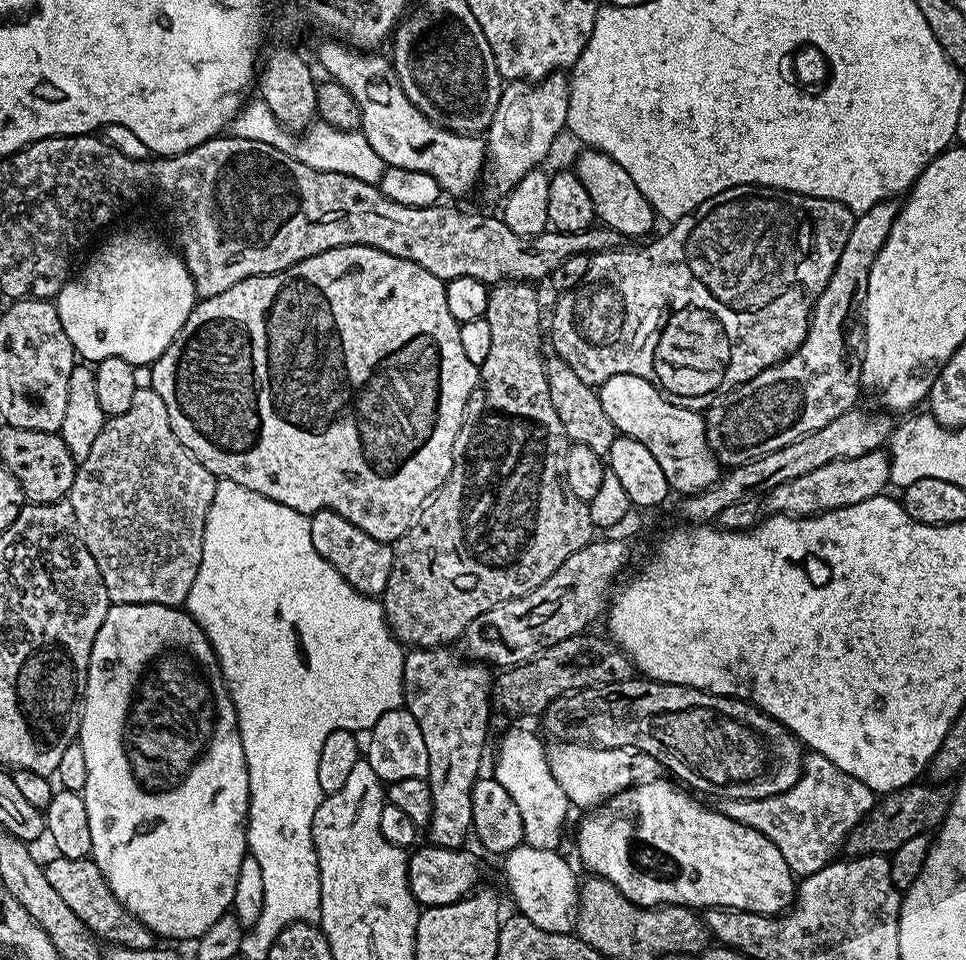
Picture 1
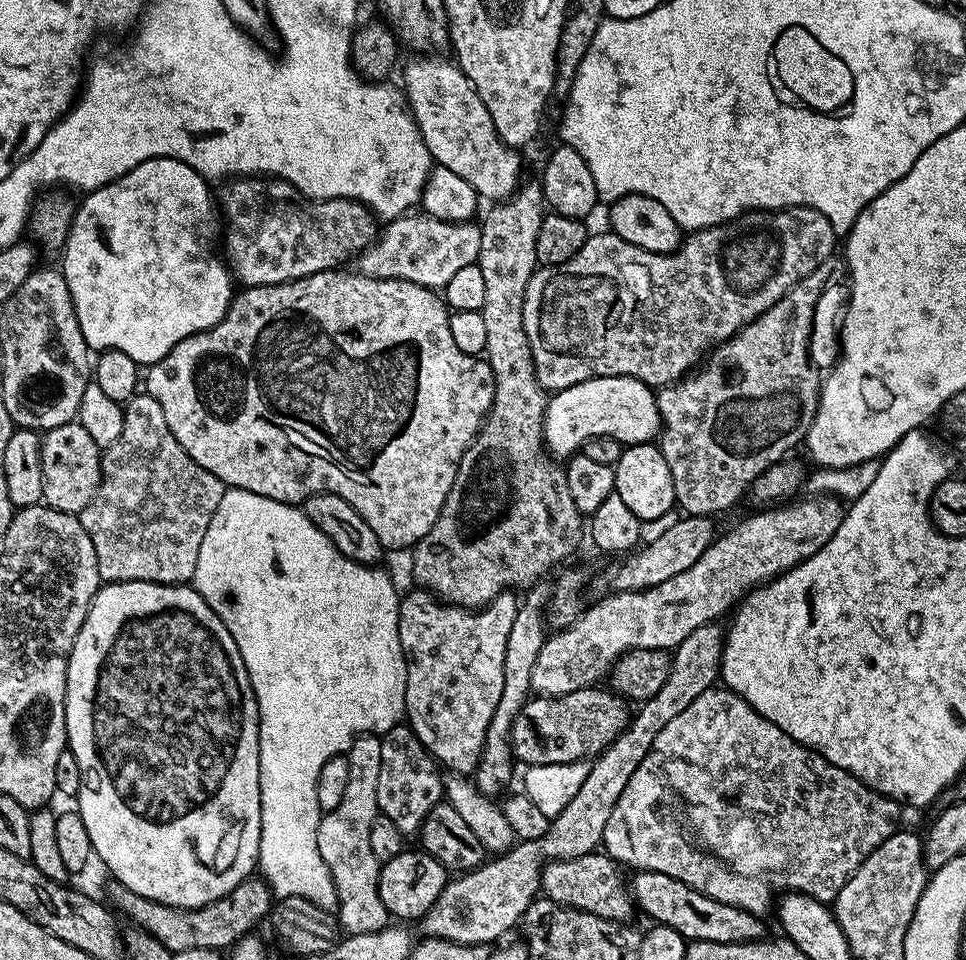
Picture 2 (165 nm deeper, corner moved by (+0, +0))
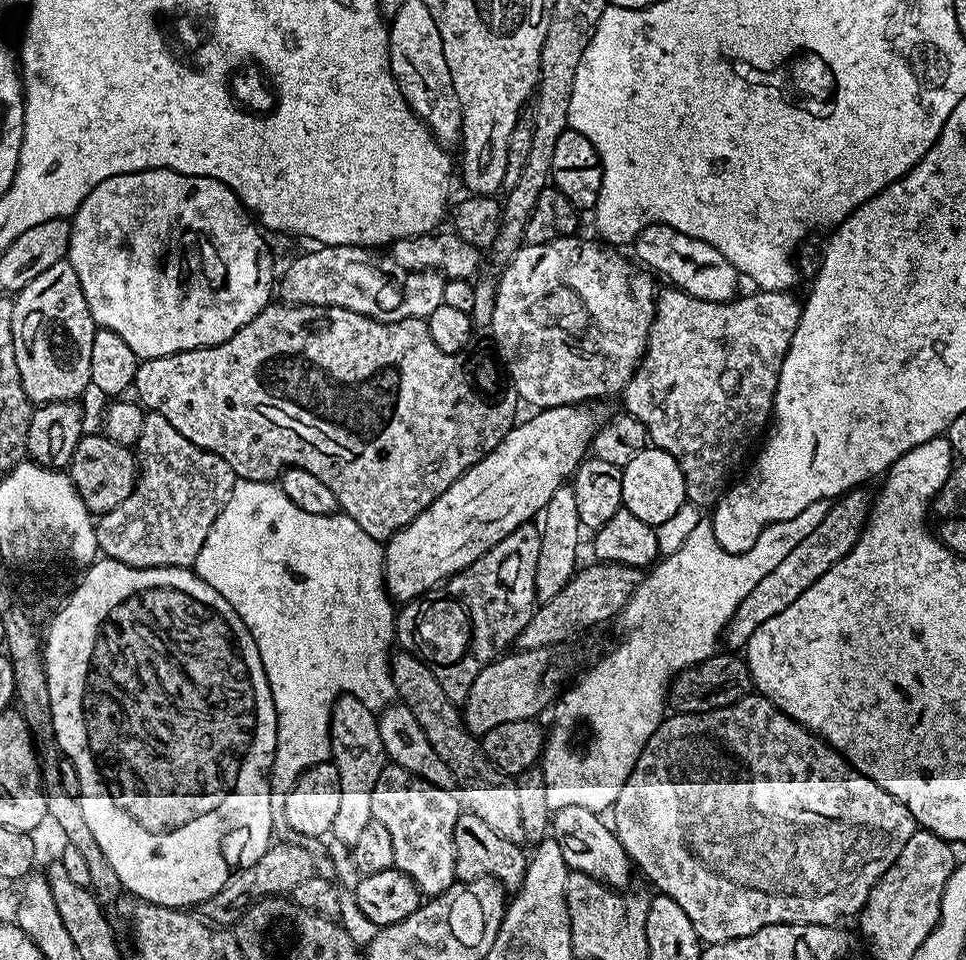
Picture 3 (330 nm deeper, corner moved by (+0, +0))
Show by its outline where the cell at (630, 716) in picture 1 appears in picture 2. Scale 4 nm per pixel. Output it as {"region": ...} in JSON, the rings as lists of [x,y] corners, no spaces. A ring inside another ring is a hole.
{"region":[[[593,686],[565,696],[533,695],[522,706],[512,727],[512,754],[521,765],[565,764],[595,758],[626,728],[625,701],[617,693]]]}

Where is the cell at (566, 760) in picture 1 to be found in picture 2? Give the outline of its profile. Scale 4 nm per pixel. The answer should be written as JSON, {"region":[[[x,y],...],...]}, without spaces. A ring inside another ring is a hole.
{"region":[[[723,686],[708,688],[698,698],[694,698],[690,706],[668,722],[665,728],[654,738],[653,746],[646,754],[641,764],[634,770],[633,776],[626,783],[626,788],[618,798],[617,805],[613,808],[610,820],[606,824],[602,848],[617,864],[627,866],[632,870],[642,872],[657,872],[670,874],[678,882],[714,898],[718,902],[726,902],[730,906],[738,906],[750,914],[763,917],[768,907],[773,907],[771,900],[772,891],[776,894],[789,892],[802,892],[805,896],[813,896],[815,900],[825,902],[835,901],[842,890],[842,886],[858,870],[858,866],[869,856],[886,838],[890,838],[898,831],[896,824],[900,820],[901,805],[891,800],[889,796],[874,791],[858,778],[854,778],[846,770],[826,762],[818,753],[812,752],[806,746],[794,742],[790,734],[778,730],[774,722],[762,718],[747,704],[742,697],[734,694]]]}

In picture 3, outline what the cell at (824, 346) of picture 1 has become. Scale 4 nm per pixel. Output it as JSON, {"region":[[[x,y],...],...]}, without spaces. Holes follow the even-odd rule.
{"region":[[[683,290],[671,291],[672,292],[666,293],[665,296],[663,293],[662,296],[662,315],[659,317],[658,320],[658,328],[660,324],[660,337],[658,337],[657,340],[655,337],[655,339],[653,339],[651,343],[649,343],[646,349],[646,355],[644,359],[640,361],[639,368],[637,368],[636,372],[632,375],[631,380],[629,380],[626,387],[624,387],[622,399],[624,399],[625,406],[628,407],[625,408],[627,415],[637,416],[637,418],[639,418],[639,420],[641,420],[641,422],[643,422],[648,428],[649,441],[651,441],[651,443],[655,445],[655,447],[661,448],[662,450],[666,450],[667,452],[669,452],[669,454],[671,454],[675,458],[675,460],[680,463],[680,468],[684,471],[684,481],[686,482],[686,490],[688,491],[688,500],[699,506],[706,506],[706,504],[708,504],[707,506],[712,506],[715,505],[721,493],[725,491],[726,485],[729,483],[728,475],[731,474],[732,467],[734,467],[735,464],[743,458],[744,451],[746,451],[747,448],[750,447],[752,444],[752,439],[754,439],[756,435],[758,435],[757,437],[759,437],[761,433],[765,431],[766,425],[769,423],[770,413],[772,412],[772,399],[776,397],[776,387],[778,386],[778,374],[780,373],[780,367],[782,366],[782,362],[784,361],[784,355],[786,354],[786,350],[788,349],[788,347],[790,346],[790,342],[792,341],[792,335],[794,334],[794,330],[796,329],[796,327],[798,326],[798,322],[800,321],[800,310],[802,304],[800,300],[796,301],[795,298],[791,296],[791,291],[788,290],[785,290],[783,292],[765,292],[763,290],[756,290],[756,293],[754,293],[753,296],[742,297],[743,295],[741,295],[739,298],[733,299],[731,302],[700,300],[696,296],[689,296],[688,293]]]}

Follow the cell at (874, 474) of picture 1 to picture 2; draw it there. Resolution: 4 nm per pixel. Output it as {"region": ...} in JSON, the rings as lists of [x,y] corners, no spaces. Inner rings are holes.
{"region":[[[816,494],[811,498],[813,500],[797,499],[795,502],[755,511],[752,514],[754,516],[738,521],[725,536],[717,535],[694,566],[666,582],[650,585],[640,591],[613,592],[597,599],[593,608],[585,607],[573,624],[561,627],[553,636],[551,633],[545,639],[542,654],[538,654],[538,662],[534,662],[532,692],[537,696],[565,696],[574,690],[599,685],[600,679],[609,675],[612,665],[630,650],[675,650],[689,634],[698,630],[698,626],[719,621],[719,616],[724,611],[727,613],[737,598],[769,580],[776,579],[784,572],[789,572],[794,566],[810,558],[810,554],[822,550],[834,530],[838,530],[846,508],[839,499],[823,494]]]}

